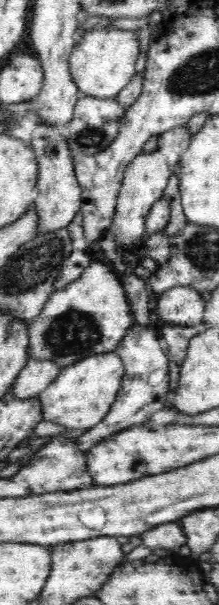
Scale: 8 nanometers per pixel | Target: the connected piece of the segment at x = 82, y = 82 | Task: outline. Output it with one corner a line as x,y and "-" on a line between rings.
111,25
88,30
82,28
70,55
70,72
79,92
91,98
109,100
116,98
129,85
136,76
135,66
140,54
137,31
117,29

